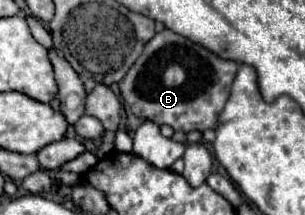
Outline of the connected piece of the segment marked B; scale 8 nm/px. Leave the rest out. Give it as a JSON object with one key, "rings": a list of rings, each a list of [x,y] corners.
{"rings":[[[163,29],[145,45],[141,57],[121,81],[121,95],[137,117],[153,121],[155,125],[169,125],[183,133],[195,129],[207,131],[217,125],[237,69],[239,63],[221,59],[203,45]]]}

